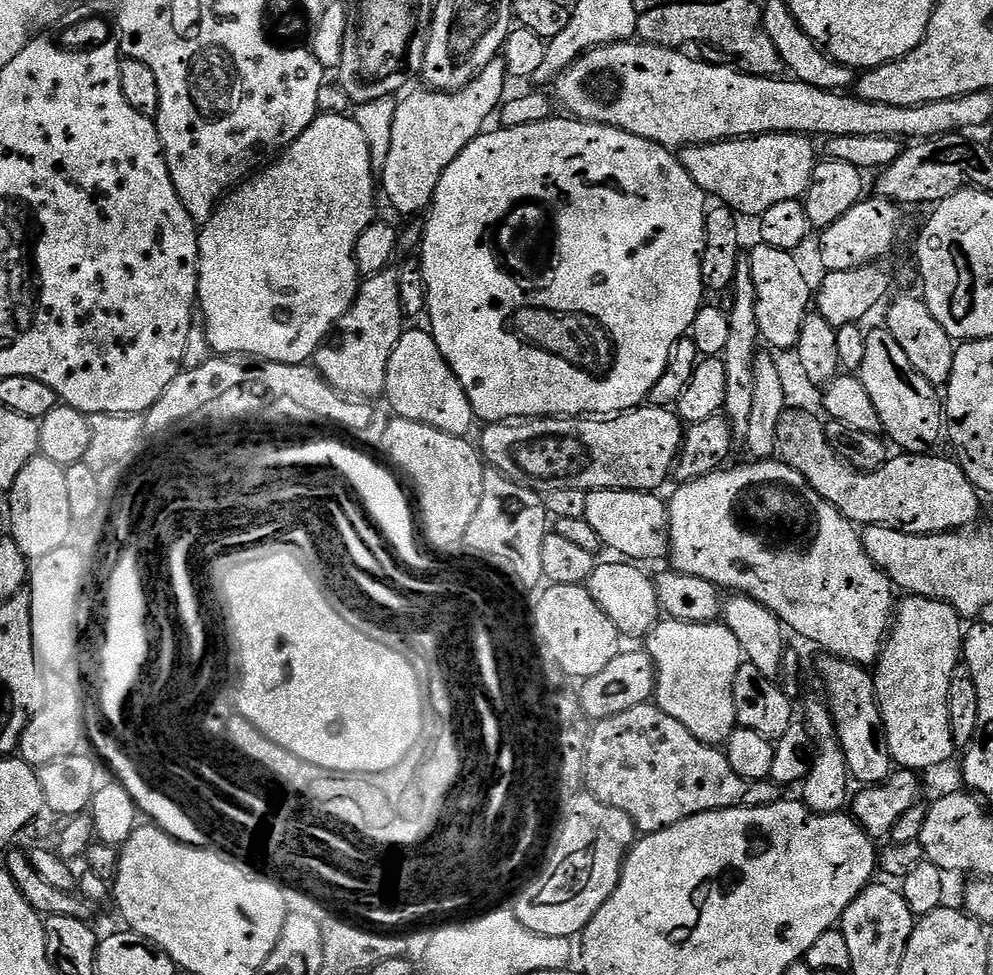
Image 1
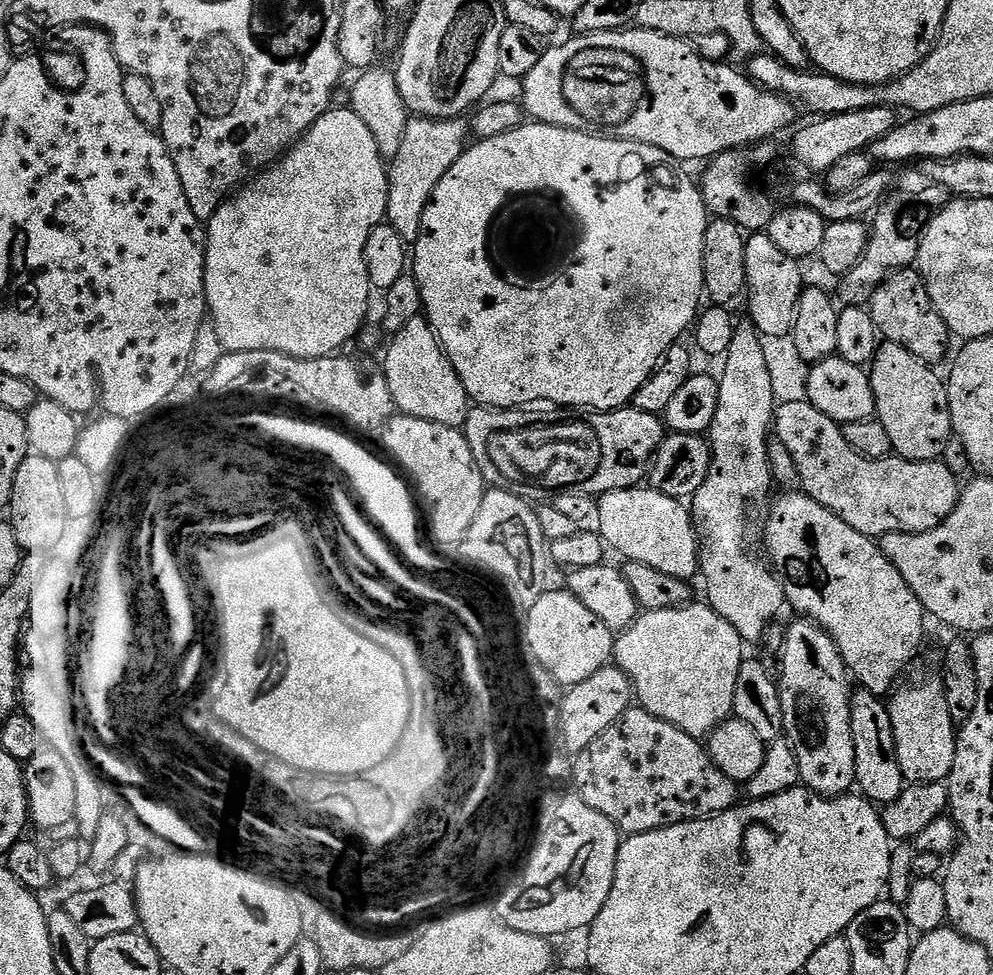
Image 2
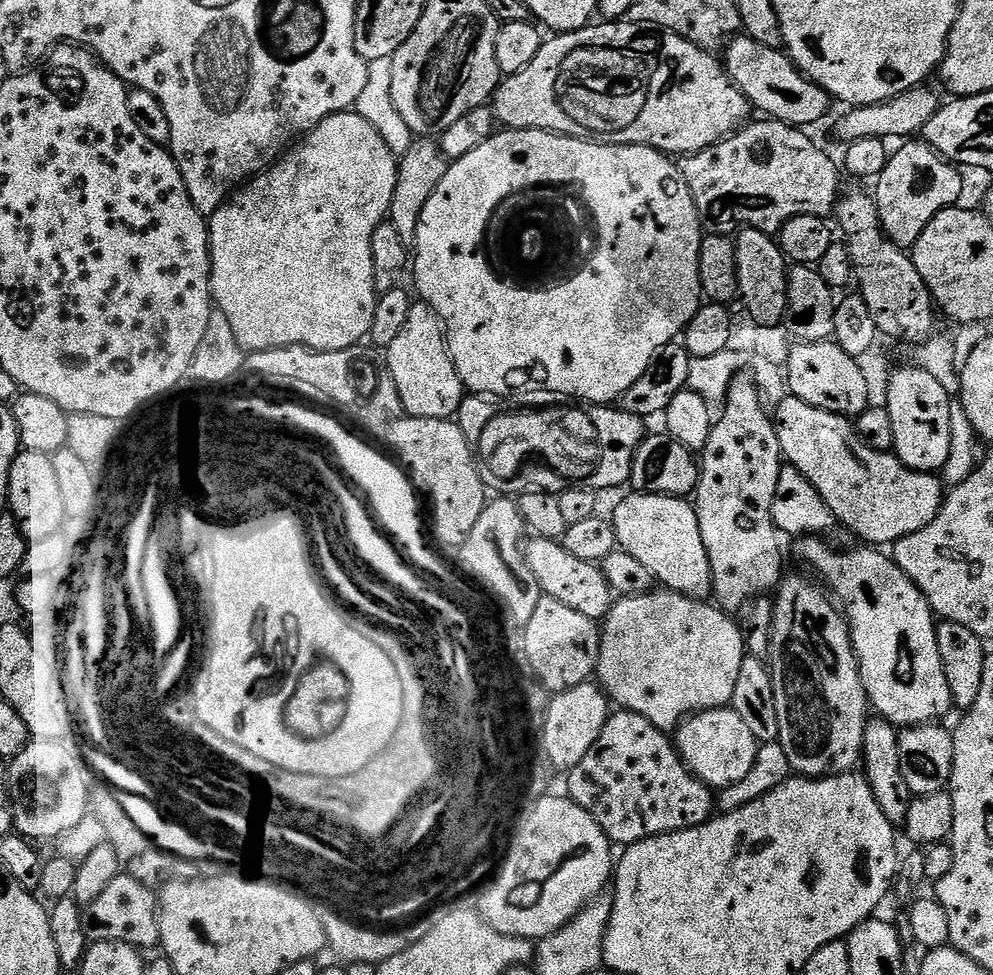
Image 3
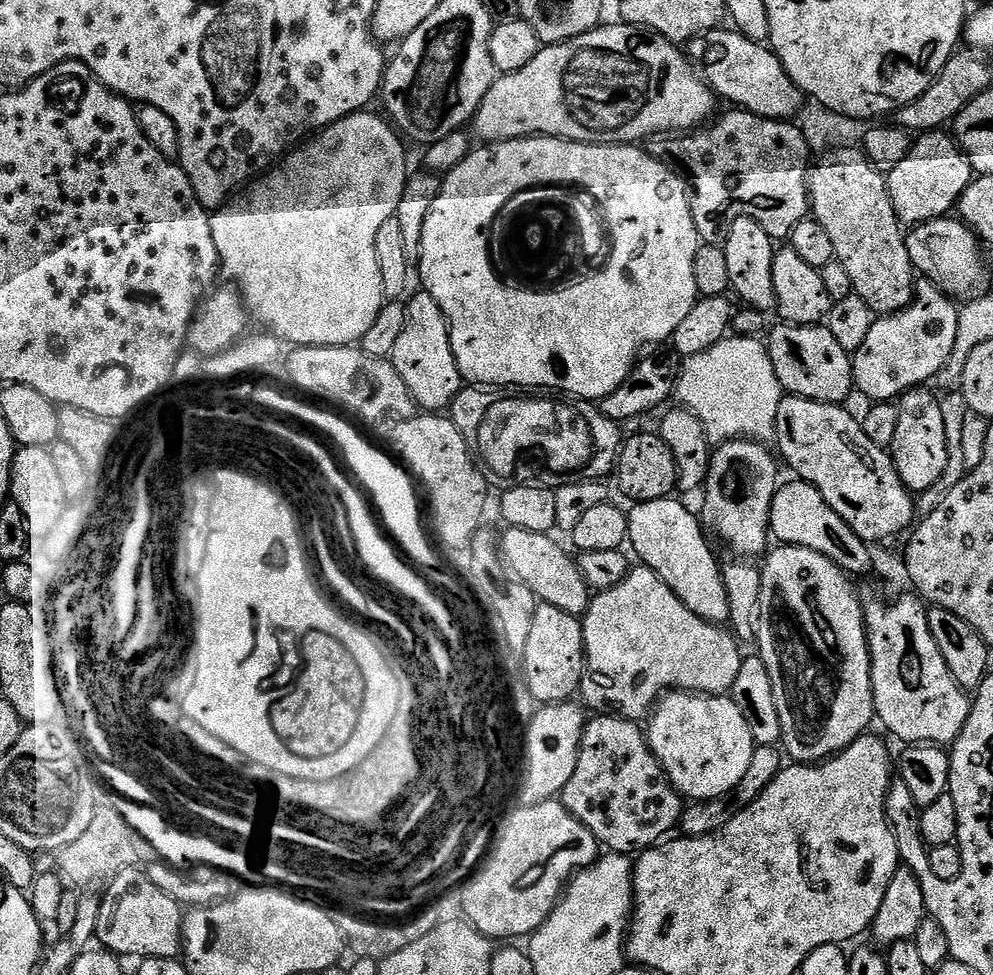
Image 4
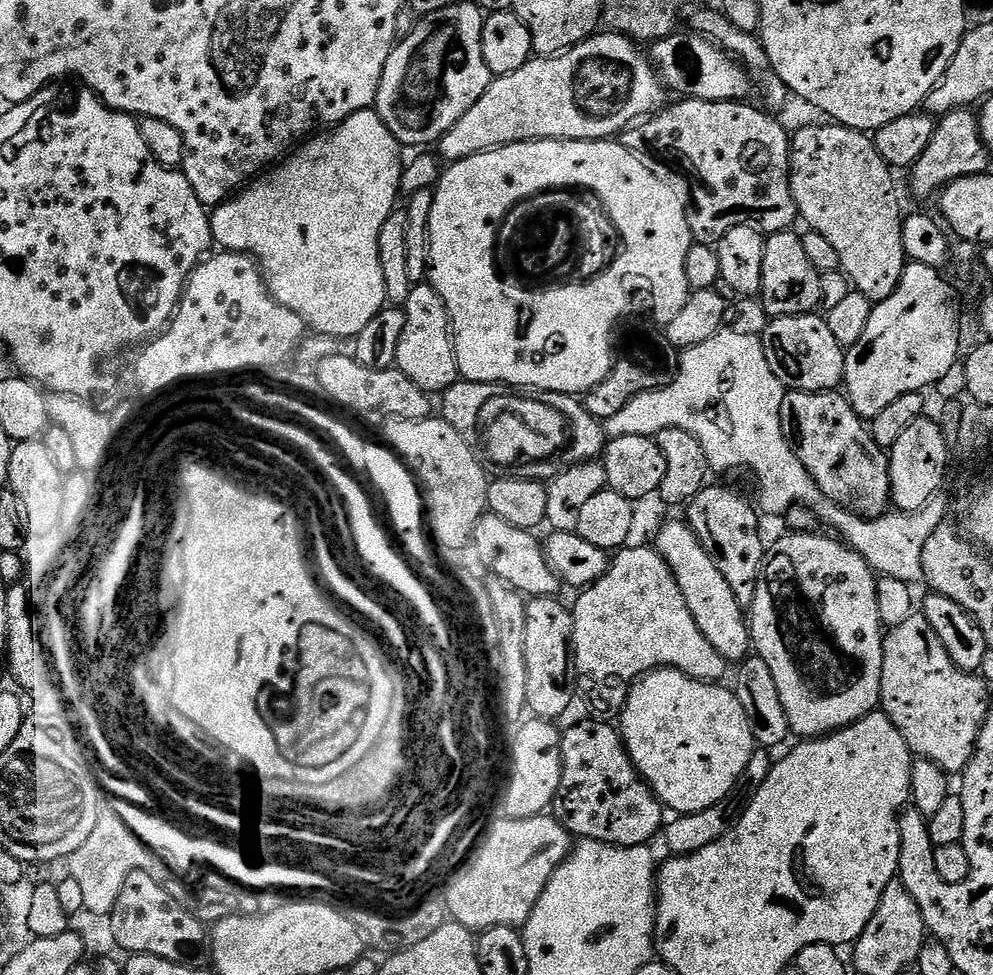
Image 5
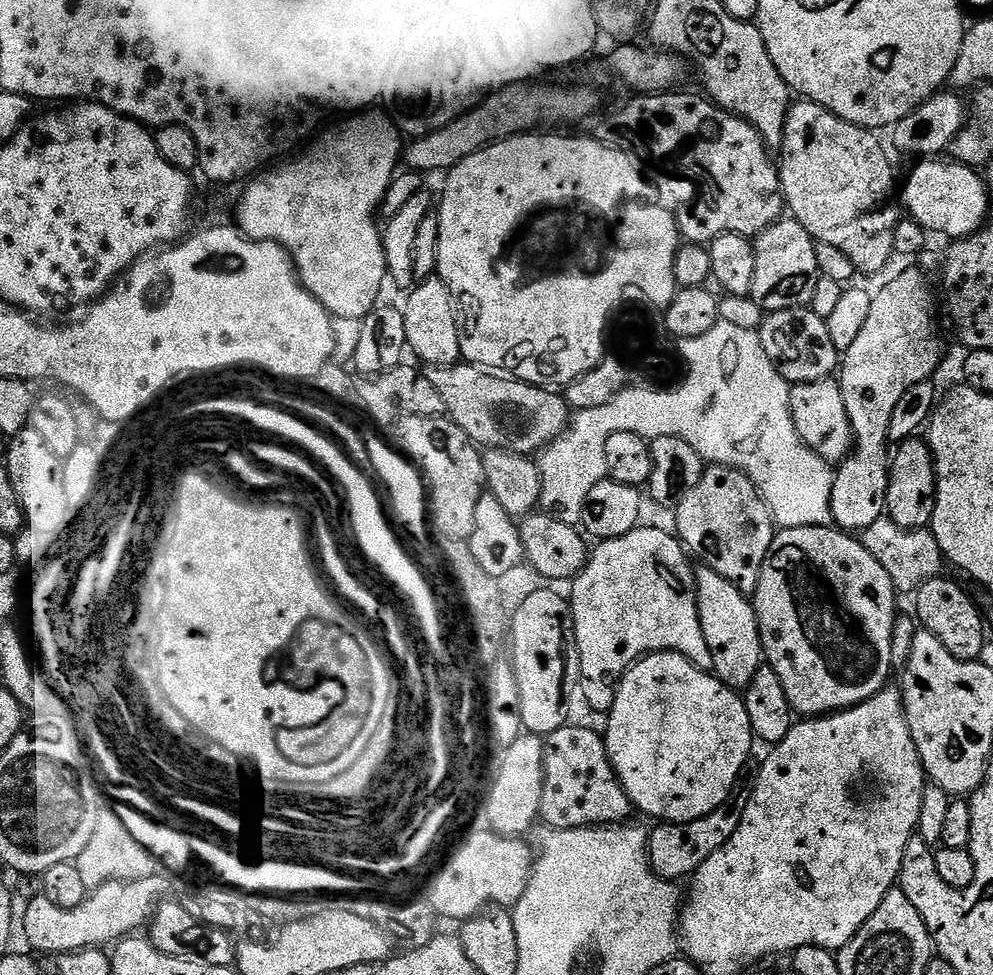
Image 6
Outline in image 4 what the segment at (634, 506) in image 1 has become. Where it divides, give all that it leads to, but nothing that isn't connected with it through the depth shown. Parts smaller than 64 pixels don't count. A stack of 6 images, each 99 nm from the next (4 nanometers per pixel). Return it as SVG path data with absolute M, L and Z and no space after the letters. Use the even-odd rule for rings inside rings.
M676 498L667 500L646 500L635 505L628 512L627 543L632 544L636 556L643 567L654 570L680 601L698 618L711 624L723 625L730 614L730 602L724 585L721 561L716 561L708 540L704 537L703 523Z

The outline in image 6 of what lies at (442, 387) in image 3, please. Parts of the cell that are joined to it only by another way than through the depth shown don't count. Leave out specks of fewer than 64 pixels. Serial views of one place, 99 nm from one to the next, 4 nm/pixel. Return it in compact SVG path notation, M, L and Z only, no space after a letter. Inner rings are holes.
M438 278L422 280L407 296L408 301L402 305L406 326L404 343L407 351L411 355L413 352L422 363L429 364L432 370L453 367L461 359L460 339L456 333L456 313L452 307L452 297L444 288L444 284Z

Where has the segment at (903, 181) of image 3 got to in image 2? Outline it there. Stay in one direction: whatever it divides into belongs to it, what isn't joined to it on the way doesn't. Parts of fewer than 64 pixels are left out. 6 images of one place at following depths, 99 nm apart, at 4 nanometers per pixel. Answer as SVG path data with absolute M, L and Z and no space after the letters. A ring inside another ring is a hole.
M927 175L912 176L904 188L889 191L870 220L870 235L856 265L839 277L839 299L848 306L864 306L894 272L908 270L915 265L924 227L950 202L950 193L935 184Z

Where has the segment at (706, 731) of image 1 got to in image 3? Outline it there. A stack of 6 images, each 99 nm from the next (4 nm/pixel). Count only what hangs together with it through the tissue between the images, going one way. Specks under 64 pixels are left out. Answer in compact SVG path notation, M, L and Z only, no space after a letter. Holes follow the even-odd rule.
M653 590L641 596L625 596L617 599L615 603L613 603L612 609L608 611L608 615L602 624L602 631L600 633L600 657L596 663L595 679L601 688L610 693L611 699L615 701L615 703L616 700L620 703L617 705L619 705L621 709L633 712L634 714L642 714L642 718L649 720L658 730L669 734L675 733L676 729L679 728L689 716L697 712L705 712L711 708L722 708L731 705L734 685L738 683L738 670L742 670L742 662L746 655L744 632L742 631L741 625L737 623L737 621L735 624L732 620L735 619L733 619L729 613L717 607L715 603L692 600L689 596L683 596L677 592L667 590Z

